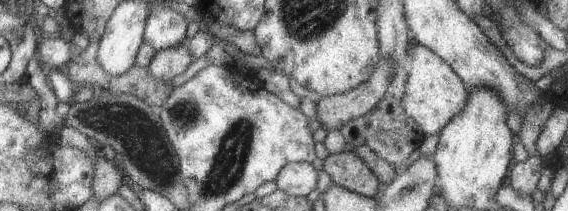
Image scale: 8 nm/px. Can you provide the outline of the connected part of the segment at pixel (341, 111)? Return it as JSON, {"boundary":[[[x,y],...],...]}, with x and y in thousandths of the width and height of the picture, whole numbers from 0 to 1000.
{"boundary":[[[669,275],[667,303],[657,332],[657,351],[650,360],[650,379],[644,379],[639,398],[632,398],[629,417],[620,417],[614,436],[599,450],[565,455],[556,493],[556,564],[565,583],[565,597],[572,602],[576,621],[581,621],[600,611],[604,588],[611,588],[614,569],[646,540],[646,531],[657,521],[667,493],[667,474],[681,436],[681,408],[685,408],[692,351],[695,351],[695,322],[688,322],[688,284]]]}

